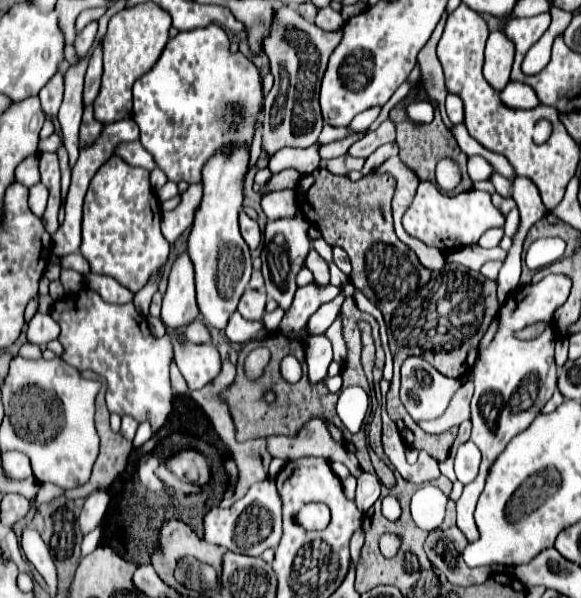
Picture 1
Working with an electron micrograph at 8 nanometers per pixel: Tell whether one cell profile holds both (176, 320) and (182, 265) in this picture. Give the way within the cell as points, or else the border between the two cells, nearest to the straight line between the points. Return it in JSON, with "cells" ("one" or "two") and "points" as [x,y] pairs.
{"cells":"one","points":[[186,294]]}

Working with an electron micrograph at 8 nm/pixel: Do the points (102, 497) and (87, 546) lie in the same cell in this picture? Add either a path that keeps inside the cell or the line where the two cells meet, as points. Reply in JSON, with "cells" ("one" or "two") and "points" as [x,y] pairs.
{"cells":"two","points":[[83,537],[92,532],[98,525],[101,524]]}

